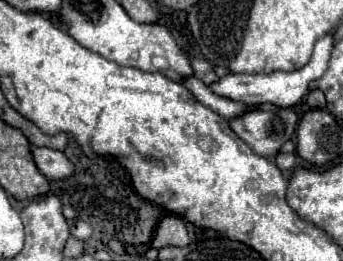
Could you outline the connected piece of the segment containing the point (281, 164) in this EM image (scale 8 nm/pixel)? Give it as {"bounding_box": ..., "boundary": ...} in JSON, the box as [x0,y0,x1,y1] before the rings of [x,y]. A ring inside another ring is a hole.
{"bounding_box":[276,152,296,172],"boundary":[[[280,152],[280,154],[276,156],[276,166],[278,166],[282,172],[294,170],[294,166],[296,166],[296,156],[294,156],[294,154],[284,154],[284,152]]]}

